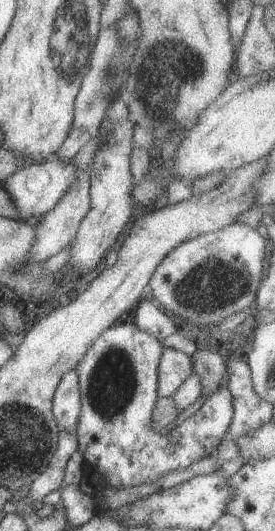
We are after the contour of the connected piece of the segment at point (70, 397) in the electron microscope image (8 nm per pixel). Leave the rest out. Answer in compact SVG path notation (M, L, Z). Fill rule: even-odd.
M76 368L66 373L56 388L53 397L52 413L54 414L59 431L76 435L78 417L82 411L81 393Z

